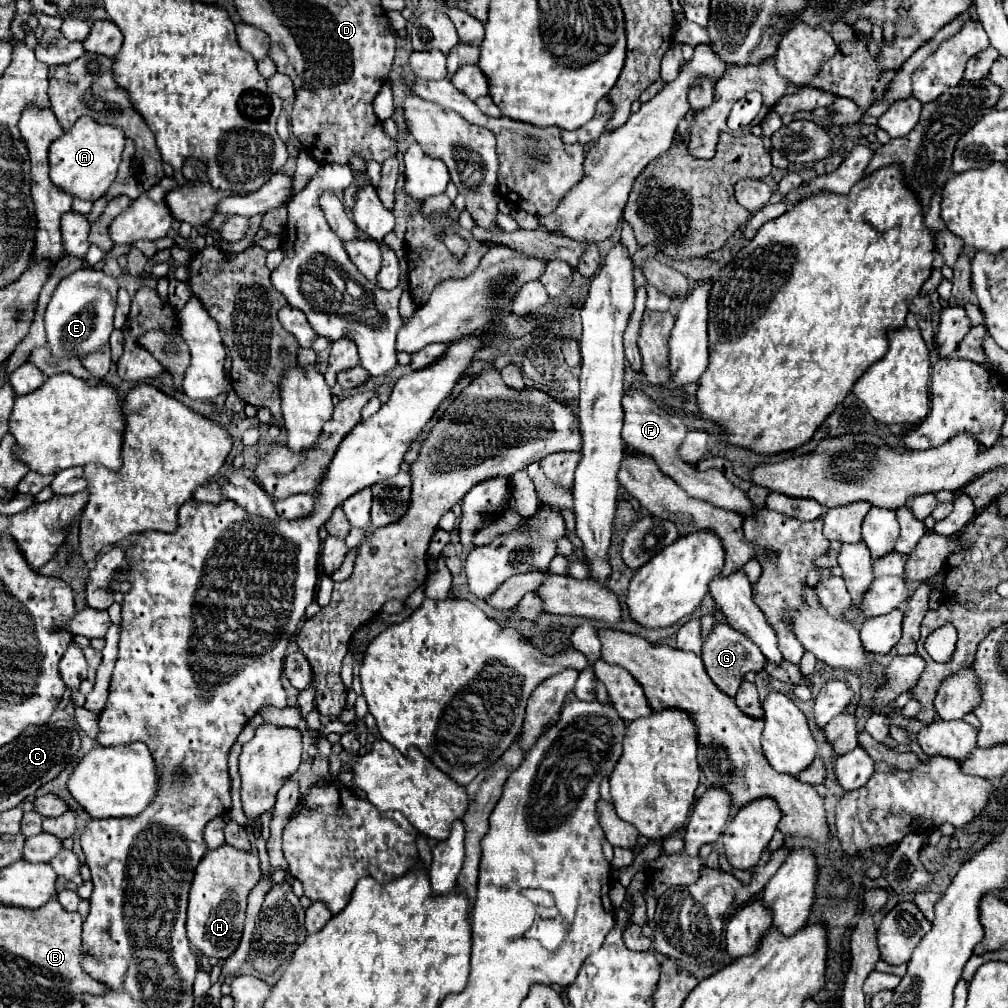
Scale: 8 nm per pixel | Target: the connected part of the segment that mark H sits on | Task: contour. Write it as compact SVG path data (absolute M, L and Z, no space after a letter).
M228 844L208 850L194 870L194 882L188 896L188 920L186 932L188 940L206 956L222 960L228 958L242 936L242 926L246 918L246 898L250 890L260 880L258 854L242 852Z

